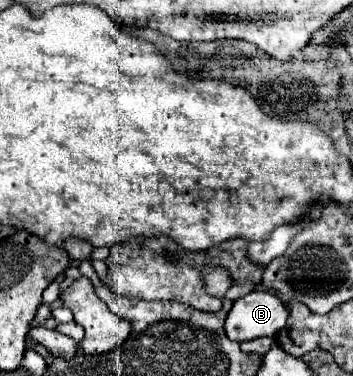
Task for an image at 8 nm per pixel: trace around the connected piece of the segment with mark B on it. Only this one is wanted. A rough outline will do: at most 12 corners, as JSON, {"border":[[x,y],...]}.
{"border":[[253,290],[235,300],[225,332],[235,342],[275,336],[287,304]]}

